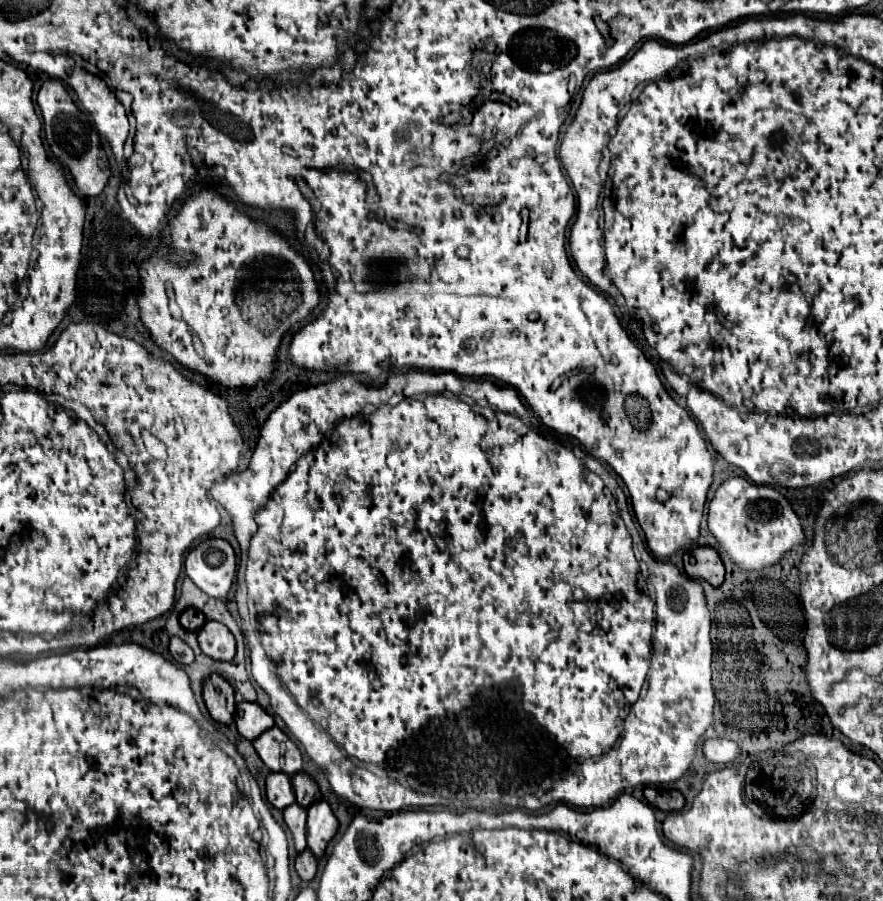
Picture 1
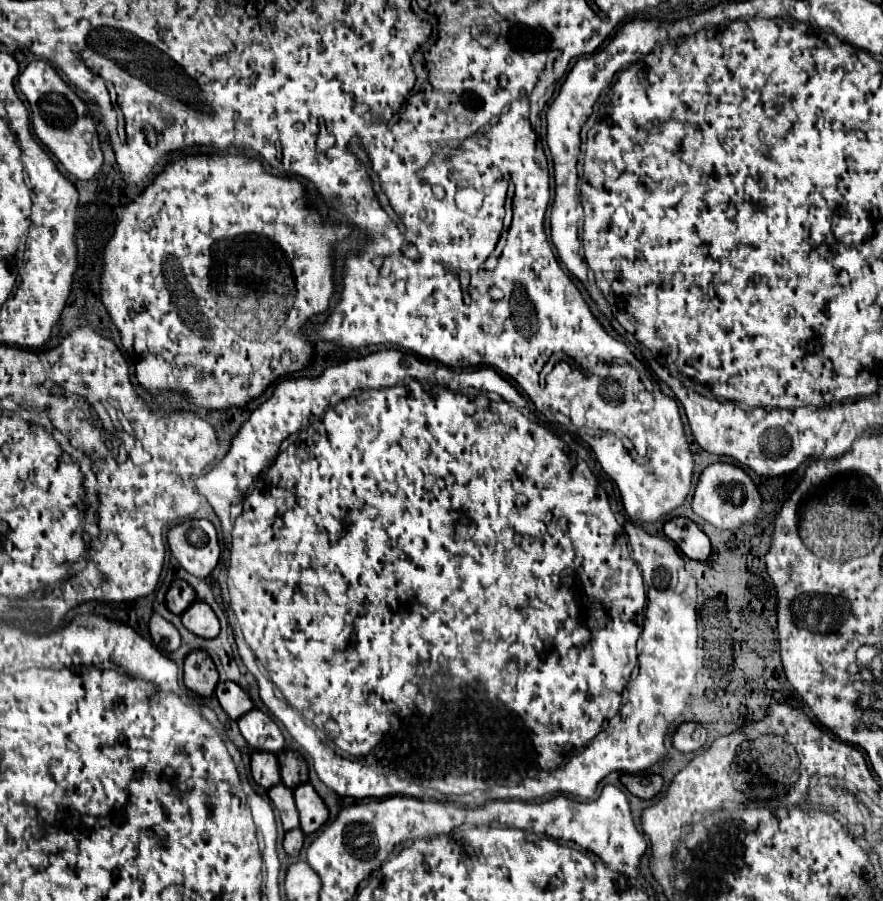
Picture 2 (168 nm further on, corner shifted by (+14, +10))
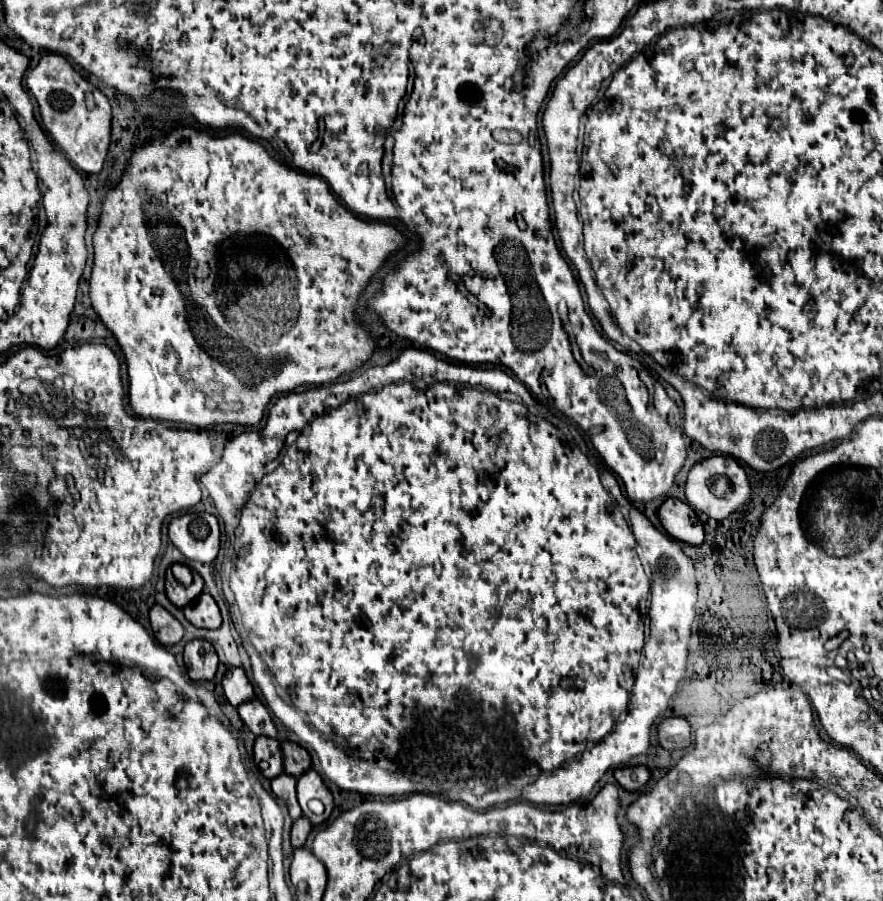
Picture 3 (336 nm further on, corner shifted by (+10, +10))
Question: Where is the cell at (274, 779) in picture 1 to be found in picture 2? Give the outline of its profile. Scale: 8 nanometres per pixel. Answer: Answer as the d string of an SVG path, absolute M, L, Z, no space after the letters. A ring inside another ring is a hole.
M252 754L252 778L262 788L272 788L280 784L278 758L274 754Z

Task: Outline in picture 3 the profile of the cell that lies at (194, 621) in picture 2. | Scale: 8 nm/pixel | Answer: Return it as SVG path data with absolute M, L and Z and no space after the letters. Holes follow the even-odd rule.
M202 592L194 602L190 602L184 608L184 616L196 628L208 628L208 630L218 628L220 622L222 622L220 608L208 592Z

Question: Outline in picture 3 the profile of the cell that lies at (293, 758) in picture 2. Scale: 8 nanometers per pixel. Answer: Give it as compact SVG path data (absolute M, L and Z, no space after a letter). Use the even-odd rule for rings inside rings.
M282 742L282 756L284 756L284 772L290 776L302 776L312 768L310 754L296 742Z

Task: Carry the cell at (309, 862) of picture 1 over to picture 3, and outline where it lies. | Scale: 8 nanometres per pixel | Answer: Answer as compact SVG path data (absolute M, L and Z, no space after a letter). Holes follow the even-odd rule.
M300 816L300 818L292 824L292 846L294 846L294 848L304 846L310 830L312 830L312 822L310 822L306 816Z

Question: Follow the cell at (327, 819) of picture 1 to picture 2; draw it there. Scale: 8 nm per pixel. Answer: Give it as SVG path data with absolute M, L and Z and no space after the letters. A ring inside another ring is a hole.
M312 784L298 786L294 790L294 800L300 814L300 830L304 834L316 832L328 820L328 808L322 802L322 798L316 794Z

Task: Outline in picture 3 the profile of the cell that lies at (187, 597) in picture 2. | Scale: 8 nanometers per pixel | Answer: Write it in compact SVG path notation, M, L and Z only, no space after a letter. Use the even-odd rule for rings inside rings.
M170 570L166 572L166 596L168 596L168 600L170 600L174 606L184 608L184 606L188 606L194 598L198 598L198 594L200 594L200 592L186 592L186 590L174 580L172 572L170 572Z

